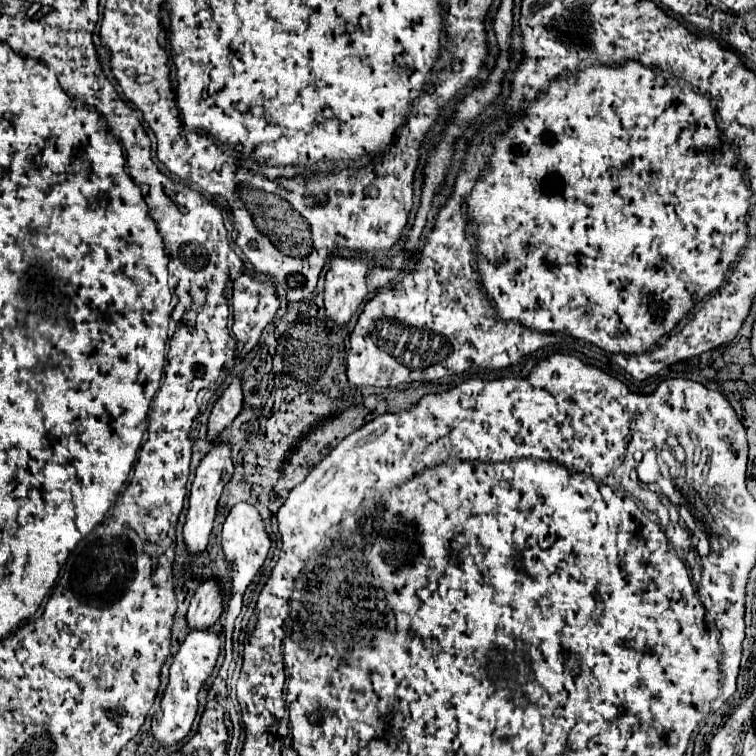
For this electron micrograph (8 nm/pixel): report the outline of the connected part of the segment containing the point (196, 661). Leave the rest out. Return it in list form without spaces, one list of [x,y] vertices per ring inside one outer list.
[[[189,632],[185,642],[181,644],[179,652],[175,654],[175,660],[169,670],[169,684],[165,688],[163,700],[159,710],[153,714],[153,736],[163,746],[175,746],[179,744],[193,726],[195,714],[197,714],[197,694],[203,686],[203,682],[211,676],[215,662],[219,656],[219,638],[213,632]]]

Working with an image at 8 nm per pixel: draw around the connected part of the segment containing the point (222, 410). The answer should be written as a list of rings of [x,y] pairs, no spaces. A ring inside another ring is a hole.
[[[233,380],[229,388],[221,394],[221,398],[215,402],[211,416],[209,416],[209,430],[207,438],[213,442],[219,438],[219,434],[231,426],[235,416],[241,412],[243,406],[243,394],[241,394],[241,380]]]

